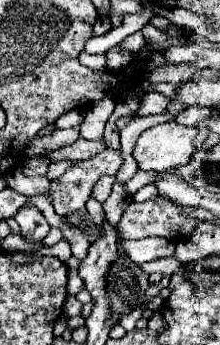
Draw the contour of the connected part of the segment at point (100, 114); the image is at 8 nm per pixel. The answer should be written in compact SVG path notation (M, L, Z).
M104 99L104 101L100 101L100 105L96 109L86 111L84 121L80 125L80 137L90 139L90 141L100 139L102 133L104 133L104 123L110 117L112 111L114 111L114 101L112 99Z

